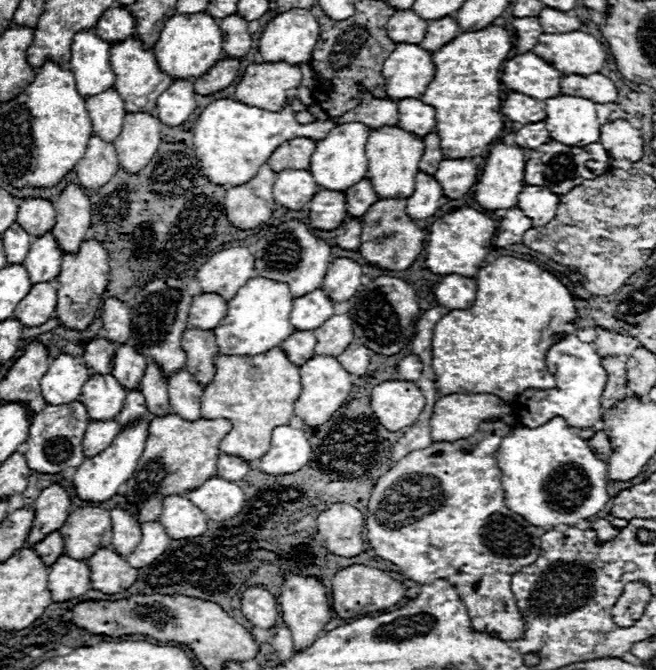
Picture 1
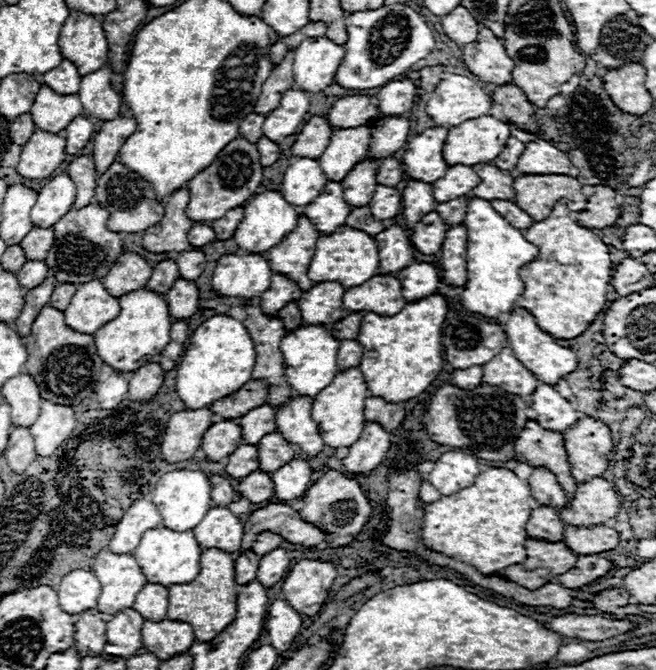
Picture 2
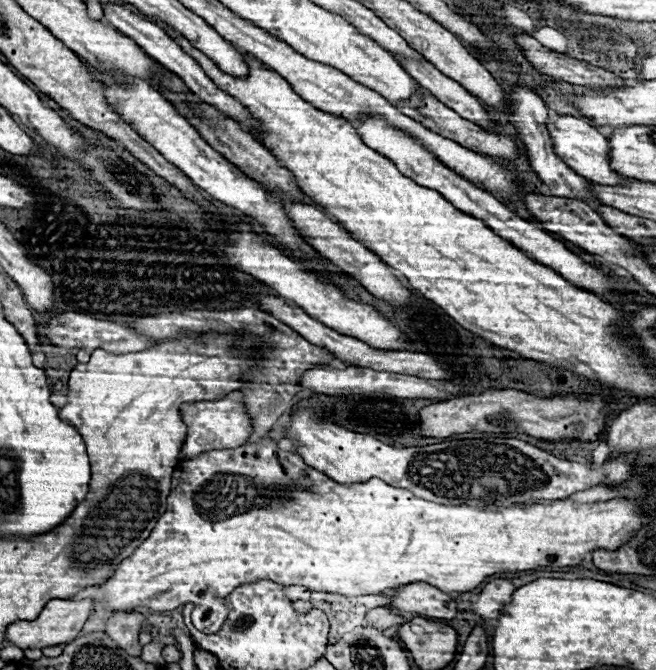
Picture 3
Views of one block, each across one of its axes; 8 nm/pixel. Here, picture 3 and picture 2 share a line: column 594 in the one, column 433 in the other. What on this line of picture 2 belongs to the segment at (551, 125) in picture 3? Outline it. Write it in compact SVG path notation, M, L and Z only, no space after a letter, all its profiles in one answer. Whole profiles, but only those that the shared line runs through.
M428 128L422 134L416 134L408 144L402 156L404 174L412 180L432 184L444 176L448 164L442 158L442 146L446 140L448 128Z

